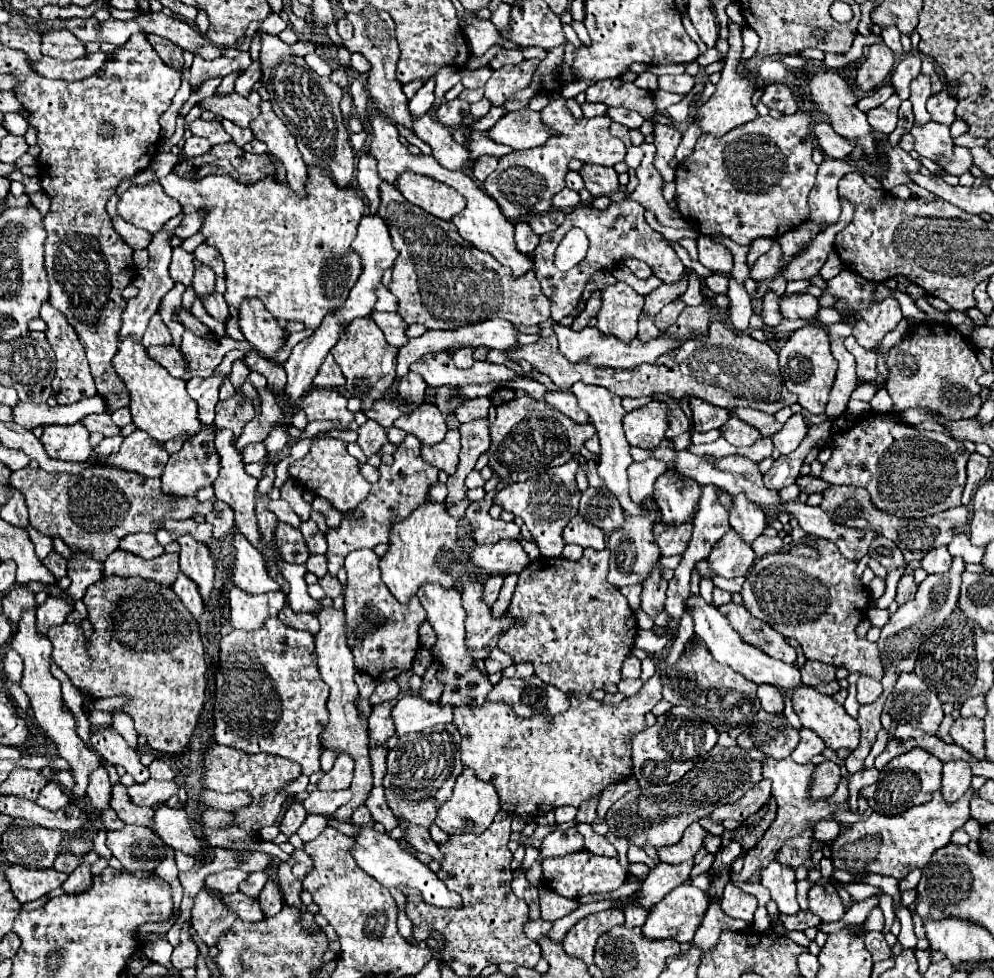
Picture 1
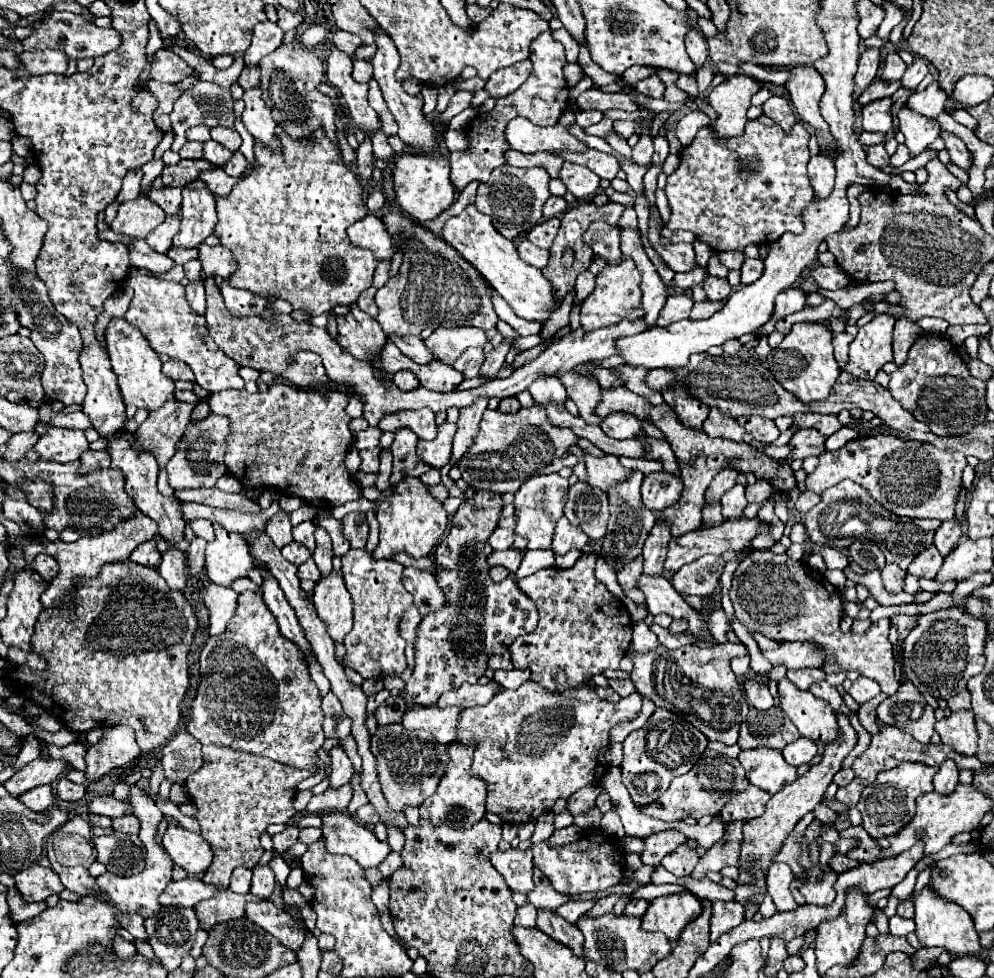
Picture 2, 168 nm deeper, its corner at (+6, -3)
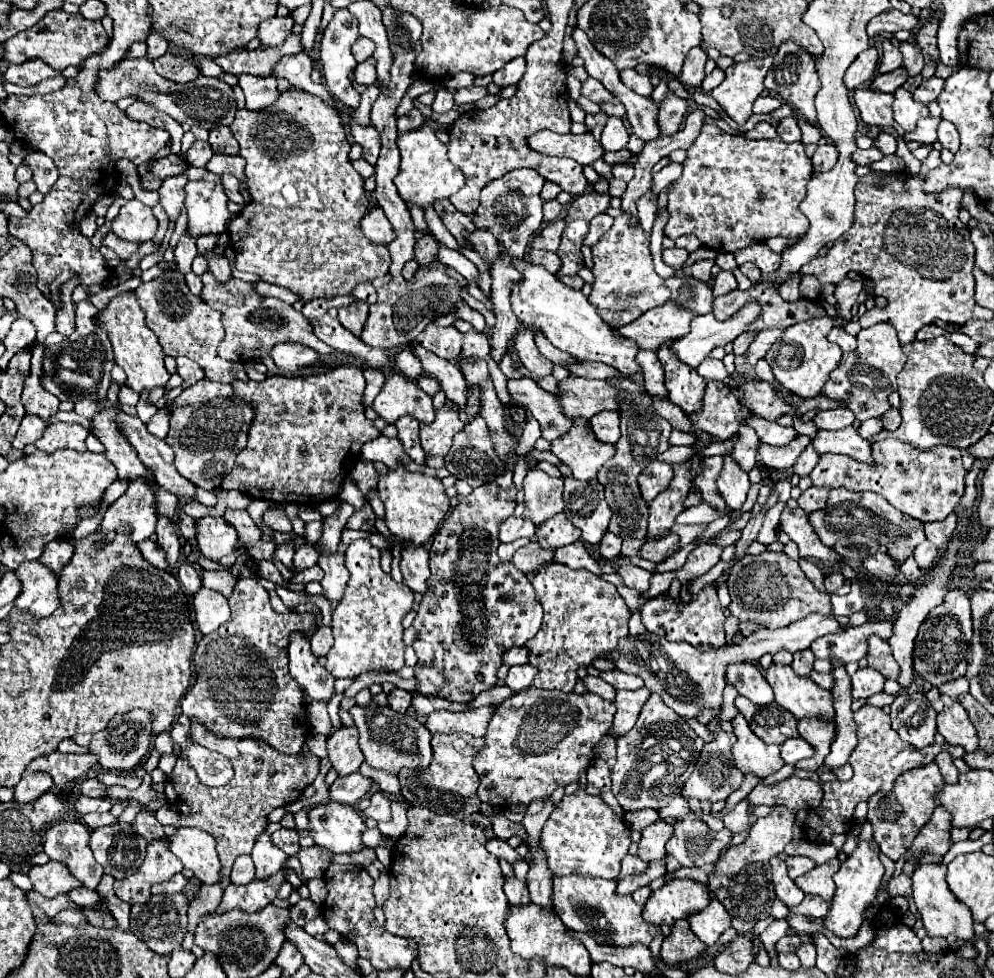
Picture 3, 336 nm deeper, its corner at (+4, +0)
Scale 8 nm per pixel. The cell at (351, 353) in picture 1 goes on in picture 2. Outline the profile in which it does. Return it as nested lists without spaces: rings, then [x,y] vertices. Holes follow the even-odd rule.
[[[357,304],[347,316],[337,318],[337,330],[337,342],[355,358],[367,360],[371,364],[379,358],[379,350],[387,342],[387,336],[383,334],[379,322],[363,312]]]

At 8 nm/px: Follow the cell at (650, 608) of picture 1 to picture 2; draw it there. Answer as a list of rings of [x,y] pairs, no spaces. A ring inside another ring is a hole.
[[[657,520],[653,530],[649,532],[649,538],[645,540],[645,546],[643,546],[643,558],[645,558],[643,572],[645,574],[661,576],[665,554],[667,554],[667,542],[669,540],[671,540],[669,526],[665,526],[665,522]]]

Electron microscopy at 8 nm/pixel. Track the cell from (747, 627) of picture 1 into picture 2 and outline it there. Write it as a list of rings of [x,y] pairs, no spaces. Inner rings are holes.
[[[785,642],[777,650],[767,650],[763,656],[773,664],[785,664],[787,668],[821,668],[821,656],[809,642]]]

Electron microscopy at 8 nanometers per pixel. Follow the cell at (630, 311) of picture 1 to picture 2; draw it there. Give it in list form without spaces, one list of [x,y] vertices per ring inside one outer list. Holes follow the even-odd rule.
[[[627,256],[621,258],[619,266],[607,264],[601,274],[597,276],[595,290],[585,298],[581,306],[581,326],[585,330],[597,330],[605,328],[609,324],[617,324],[621,320],[637,320],[643,318],[643,306],[641,306],[641,272],[637,270],[635,262]]]

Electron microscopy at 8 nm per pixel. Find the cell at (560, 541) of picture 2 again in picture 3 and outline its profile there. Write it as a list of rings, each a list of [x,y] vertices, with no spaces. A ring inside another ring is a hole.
[[[565,513],[555,515],[543,527],[537,527],[537,539],[543,549],[559,549],[581,539],[581,531],[567,519]]]

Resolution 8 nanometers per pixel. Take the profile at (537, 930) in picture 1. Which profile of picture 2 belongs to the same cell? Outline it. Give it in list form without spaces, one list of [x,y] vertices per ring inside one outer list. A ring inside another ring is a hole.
[[[525,904],[525,906],[519,906],[517,908],[517,914],[515,914],[515,924],[517,926],[535,926],[535,918],[537,918],[537,908],[533,904]]]

